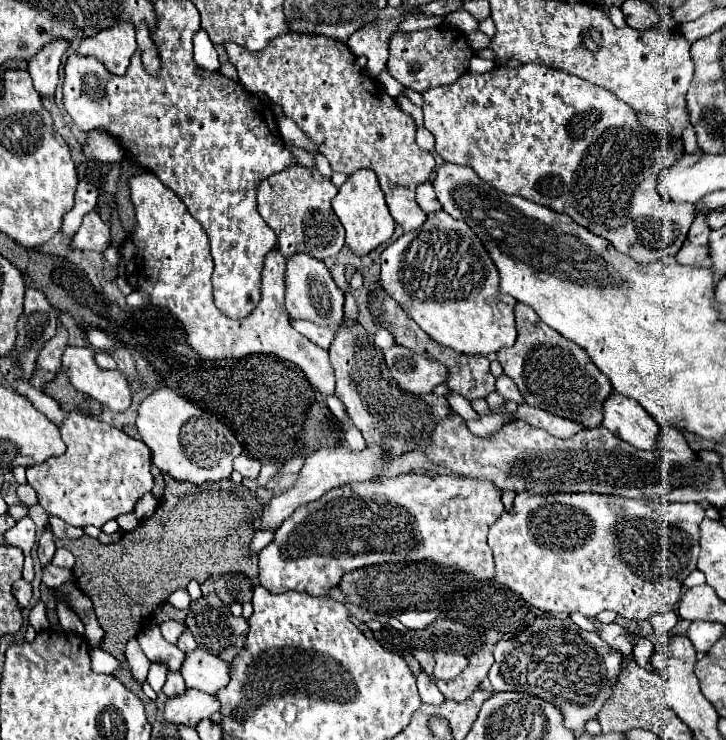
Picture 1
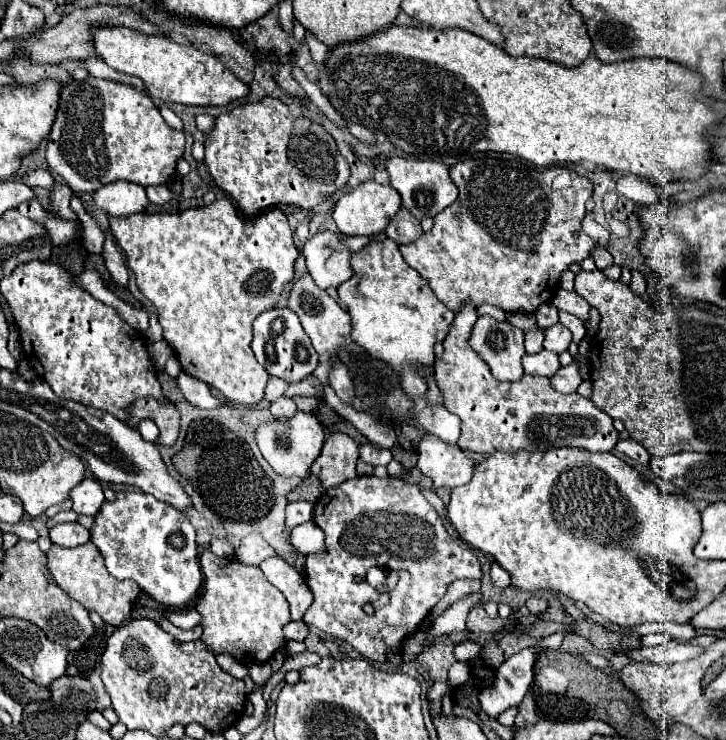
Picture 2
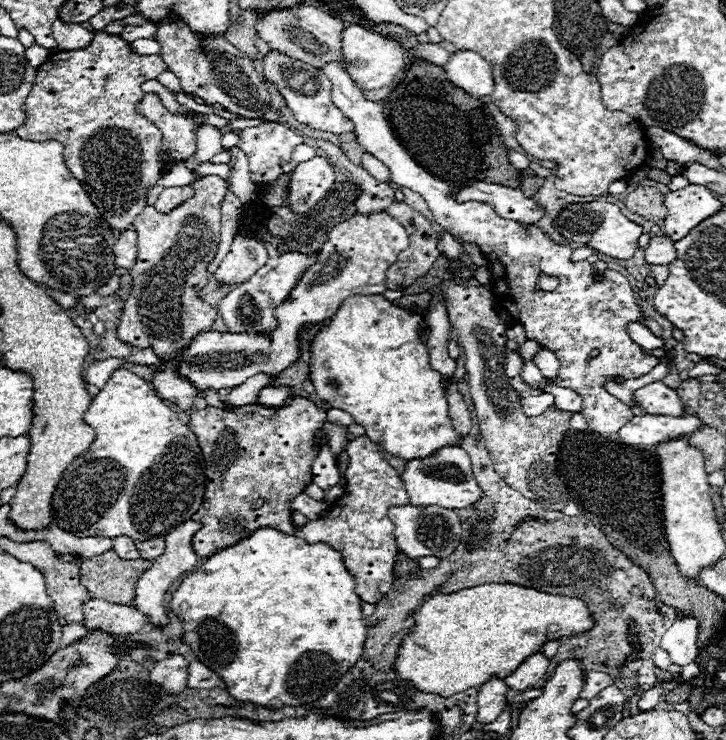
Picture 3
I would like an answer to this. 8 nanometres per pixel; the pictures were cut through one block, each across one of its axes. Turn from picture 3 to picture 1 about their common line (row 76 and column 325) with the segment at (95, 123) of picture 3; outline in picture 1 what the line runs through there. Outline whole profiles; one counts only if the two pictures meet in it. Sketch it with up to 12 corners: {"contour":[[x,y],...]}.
{"contour":[[226,42],[238,78],[318,144],[376,172],[394,222],[424,224],[416,124],[344,42]]}

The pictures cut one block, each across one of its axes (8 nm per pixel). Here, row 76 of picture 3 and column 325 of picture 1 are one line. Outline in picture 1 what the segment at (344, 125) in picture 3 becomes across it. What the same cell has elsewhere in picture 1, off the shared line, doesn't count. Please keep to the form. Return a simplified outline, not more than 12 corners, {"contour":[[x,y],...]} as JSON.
{"contour":[[286,262],[292,320],[338,326],[344,292],[324,262]]}

